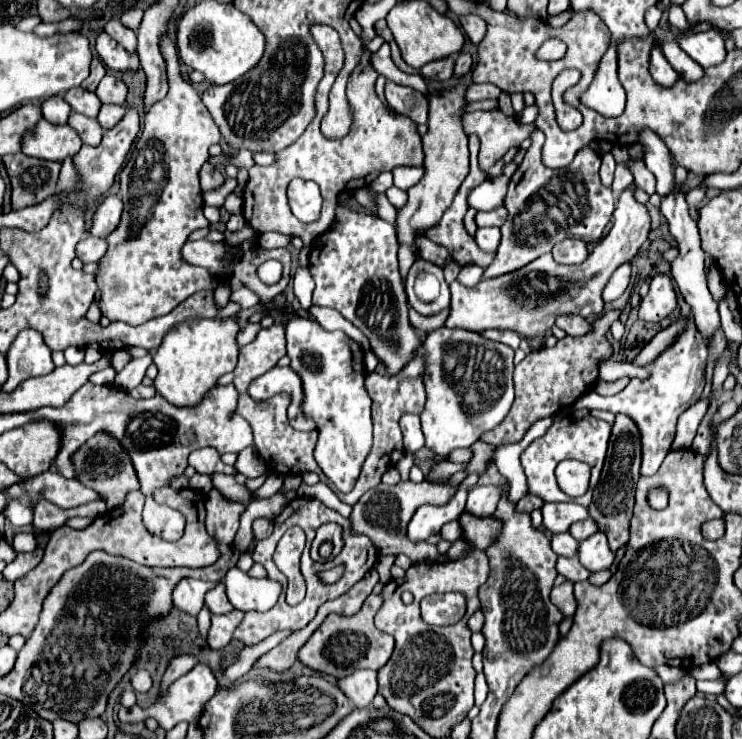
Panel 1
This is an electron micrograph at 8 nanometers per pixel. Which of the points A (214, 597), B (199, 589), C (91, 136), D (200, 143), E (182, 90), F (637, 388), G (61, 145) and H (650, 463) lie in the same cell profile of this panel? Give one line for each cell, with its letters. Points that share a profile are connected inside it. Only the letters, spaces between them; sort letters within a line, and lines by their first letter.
A
B
C
D E
F H
G

